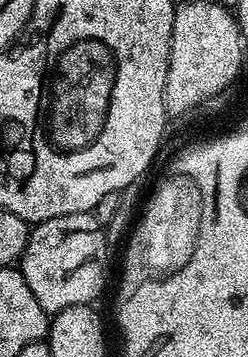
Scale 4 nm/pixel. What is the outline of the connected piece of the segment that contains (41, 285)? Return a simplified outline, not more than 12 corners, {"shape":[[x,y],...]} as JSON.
{"shape":[[95,213],[31,227],[18,269],[50,316],[95,303],[110,243]]}

